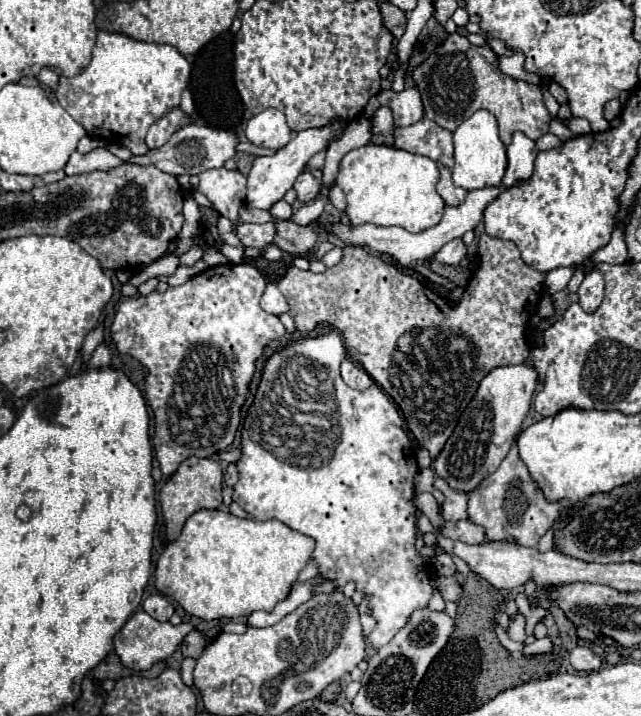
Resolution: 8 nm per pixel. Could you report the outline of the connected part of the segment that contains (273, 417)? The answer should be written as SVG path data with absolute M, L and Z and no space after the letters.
M330 331L324 337L294 341L294 343L290 343L288 349L282 349L280 353L276 353L274 357L270 357L266 361L258 393L254 397L252 407L248 409L244 429L242 429L242 457L236 463L240 479L234 485L234 501L248 515L252 515L258 521L278 519L284 525L288 525L290 529L294 529L294 531L298 531L302 535L308 535L308 537L312 537L316 541L312 561L318 565L318 577L322 579L322 583L314 585L314 595L342 591L344 585L348 581L352 581L356 585L356 591L360 591L364 597L368 597L368 609L372 611L372 617L376 619L376 631L372 631L366 637L368 647L370 649L380 649L382 645L392 641L392 637L406 625L406 621L410 619L410 613L414 613L414 609L428 607L428 601L434 595L434 587L430 585L432 565L414 547L416 531L418 531L418 527L416 527L418 507L414 505L414 475L418 473L418 465L416 465L416 459L414 459L414 453L412 453L412 443L408 439L408 433L402 427L404 421L402 421L392 397L386 395L378 385L368 387L364 391L356 391L356 389L350 389L342 381L342 377L340 377L340 361L344 357L346 357L346 347L344 347L340 335L336 331Z

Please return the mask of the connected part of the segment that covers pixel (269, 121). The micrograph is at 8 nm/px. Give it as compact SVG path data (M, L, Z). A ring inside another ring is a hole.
M264 109L254 115L246 125L246 137L250 143L266 149L282 149L292 137L286 117L280 109Z

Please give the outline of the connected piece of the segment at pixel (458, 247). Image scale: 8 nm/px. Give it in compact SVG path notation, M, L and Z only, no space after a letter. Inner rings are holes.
M452 239L448 241L438 253L436 253L436 259L442 263L442 265L460 265L460 261L466 257L466 245L462 239Z

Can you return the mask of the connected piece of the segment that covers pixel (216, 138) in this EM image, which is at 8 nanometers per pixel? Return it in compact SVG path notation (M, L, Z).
M186 125L178 133L174 133L164 147L152 149L142 157L134 155L130 159L130 163L154 165L160 171L170 173L170 175L198 175L204 169L224 167L224 163L236 155L236 145L238 143L240 143L240 139L234 131L214 129L214 127L206 127L206 125Z

